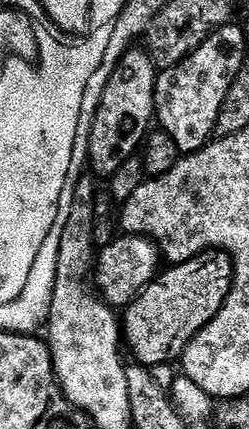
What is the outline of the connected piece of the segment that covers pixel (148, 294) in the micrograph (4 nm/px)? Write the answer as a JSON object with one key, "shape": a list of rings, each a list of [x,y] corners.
{"shape":[[[224,252],[198,254],[194,261],[178,262],[168,269],[166,274],[165,271],[158,273],[151,285],[123,310],[123,342],[128,353],[129,350],[133,353],[132,361],[138,366],[152,368],[168,363],[170,359],[180,359],[189,341],[216,316],[219,308],[223,308],[225,297],[233,286],[233,259]]]}

